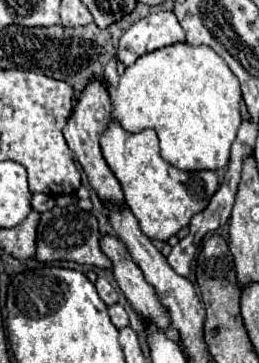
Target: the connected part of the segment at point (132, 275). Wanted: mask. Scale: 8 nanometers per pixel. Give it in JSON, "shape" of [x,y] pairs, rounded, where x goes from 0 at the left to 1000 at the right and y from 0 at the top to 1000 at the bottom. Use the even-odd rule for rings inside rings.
{"shape":[[[394,647],[386,680],[402,702],[432,719],[432,752],[448,763],[448,780],[486,813],[494,835],[517,846],[517,857],[548,879],[610,895],[618,906],[656,901],[656,879],[641,868],[641,851],[610,829],[595,791],[579,791],[541,736],[502,713],[479,669],[456,664],[440,647]]]}

